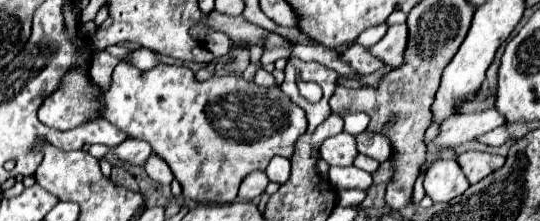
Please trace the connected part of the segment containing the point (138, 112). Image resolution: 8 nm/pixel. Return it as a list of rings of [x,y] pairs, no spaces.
[[[72,39],[80,65],[70,69],[62,77],[62,85],[42,101],[38,109],[38,119],[54,129],[74,129],[90,121],[90,117],[106,119],[114,127],[122,129],[128,139],[142,139],[152,145],[154,155],[164,159],[172,169],[174,177],[182,183],[182,195],[196,203],[232,203],[238,193],[240,181],[252,171],[264,171],[272,157],[280,155],[290,159],[294,153],[294,143],[306,133],[306,115],[294,105],[280,89],[258,87],[252,81],[244,81],[238,75],[214,75],[208,81],[196,81],[194,73],[184,65],[158,63],[156,67],[142,71],[126,61],[118,63],[110,87],[102,91],[90,77],[90,57],[92,51],[82,39]]]

